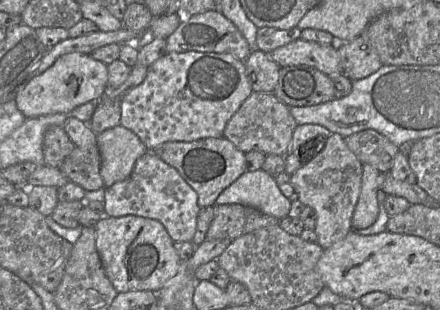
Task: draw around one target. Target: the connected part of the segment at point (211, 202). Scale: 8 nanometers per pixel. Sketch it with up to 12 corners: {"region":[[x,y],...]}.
{"region":[[225,137],[168,141],[153,152],[197,192],[201,208],[246,172]]}

